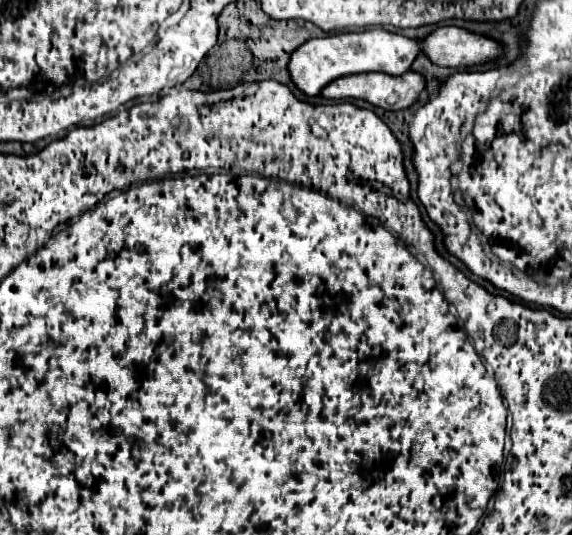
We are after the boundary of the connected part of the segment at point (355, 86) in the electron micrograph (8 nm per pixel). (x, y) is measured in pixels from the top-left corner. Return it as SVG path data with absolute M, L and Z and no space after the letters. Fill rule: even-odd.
M407 71L397 77L385 75L385 73L357 73L357 75L345 75L331 81L327 87L321 89L319 95L325 99L363 99L375 107L383 107L387 111L399 111L413 105L423 89L425 89L425 81L415 71Z

